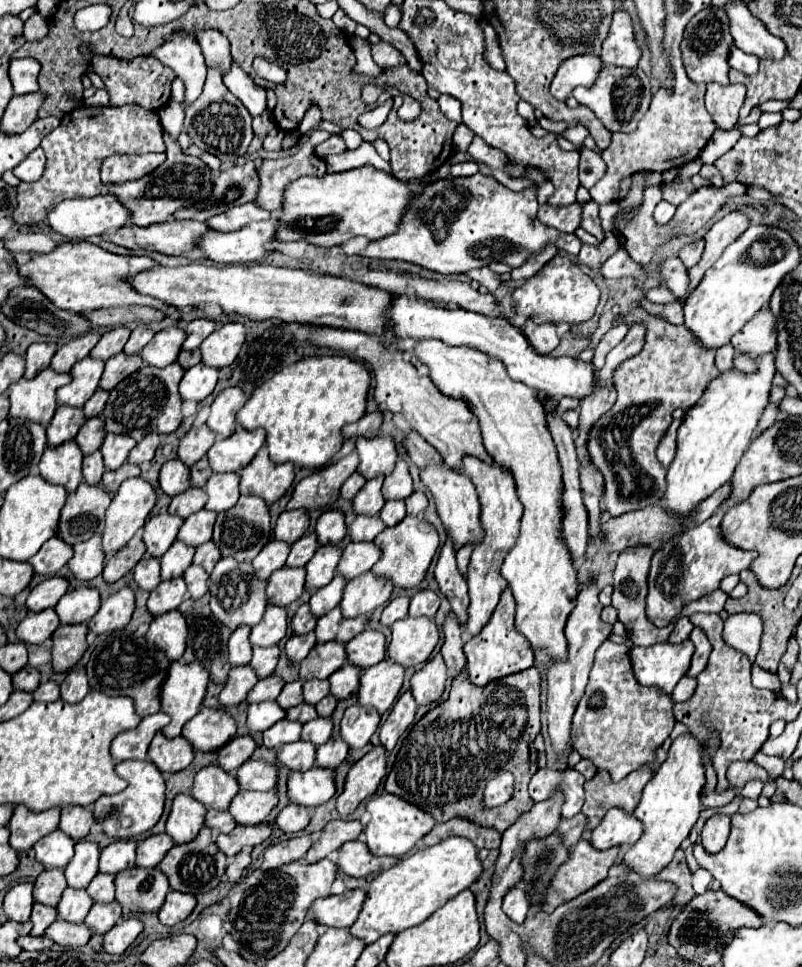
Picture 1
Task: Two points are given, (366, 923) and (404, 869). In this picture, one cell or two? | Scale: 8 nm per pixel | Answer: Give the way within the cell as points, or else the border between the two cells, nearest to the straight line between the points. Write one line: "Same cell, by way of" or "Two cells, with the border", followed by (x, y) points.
Same cell, by way of (370, 921)

